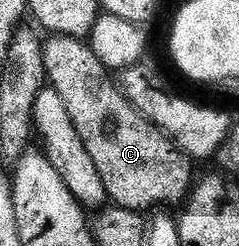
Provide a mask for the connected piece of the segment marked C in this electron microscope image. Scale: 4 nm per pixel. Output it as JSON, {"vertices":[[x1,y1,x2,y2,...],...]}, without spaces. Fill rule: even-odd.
{"vertices":[[55,34,47,39,41,50,47,83,66,102,66,114,70,114,70,122,74,122,86,154,94,161,107,199,113,205,133,210,183,201,194,183,194,164,188,155,125,98,88,43,75,36],[92,80,97,80,97,84,92,85]]}

